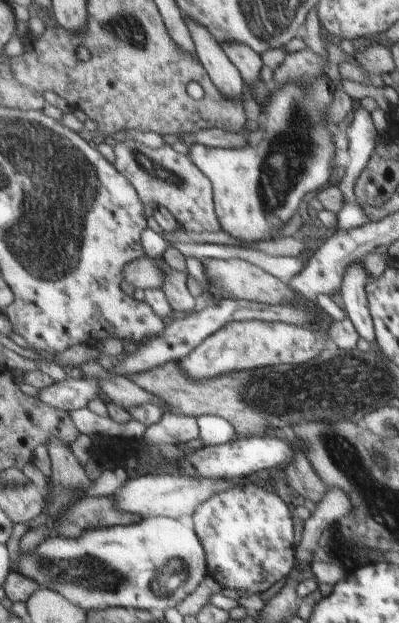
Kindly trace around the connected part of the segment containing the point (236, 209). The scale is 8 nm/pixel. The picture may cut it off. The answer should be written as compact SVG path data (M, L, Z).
M323 75L315 82L306 82L305 84L286 84L281 88L276 88L272 95L268 98L265 106L261 106L261 117L257 121L257 127L250 131L248 135L248 145L245 148L238 149L225 149L214 148L202 143L193 144L190 148L191 159L209 176L213 182L214 190L216 193L216 210L221 220L223 231L229 233L243 244L256 244L262 241L272 240L274 235L272 232L280 230L286 223L291 221L291 218L300 209L299 205L303 205L303 197L315 189L323 187L329 179L329 171L331 171L331 159L333 159L333 141L331 141L331 133L327 131L327 125L323 123L323 111L325 105L331 103L331 89L329 89L329 82L332 82L327 75Z

